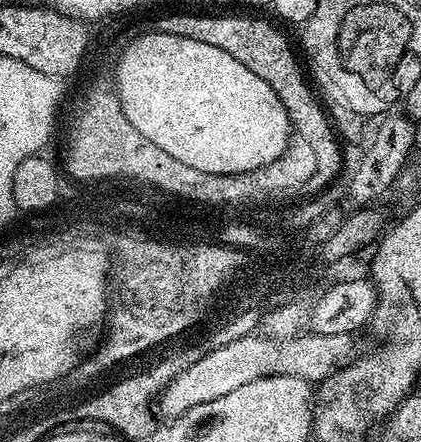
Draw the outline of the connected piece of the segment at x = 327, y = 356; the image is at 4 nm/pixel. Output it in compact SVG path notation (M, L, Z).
M303 332L291 338L275 339L259 334L240 334L237 338L221 346L212 347L180 371L161 391L157 408L174 418L189 411L196 404L207 403L218 399L228 392L241 388L251 381L266 378L269 375L286 375L288 378L299 378L316 384L336 370L348 365L355 356L354 337L345 333L315 334Z

